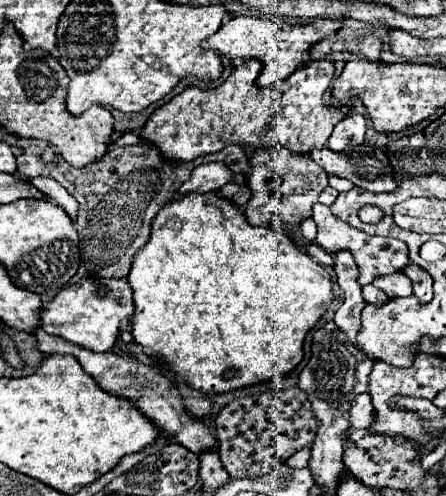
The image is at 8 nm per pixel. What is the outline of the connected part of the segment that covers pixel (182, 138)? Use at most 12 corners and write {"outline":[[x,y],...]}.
{"outline":[[250,59],[188,87],[140,133],[176,163],[222,151],[324,149],[350,107],[322,97],[332,61],[268,89]]}

